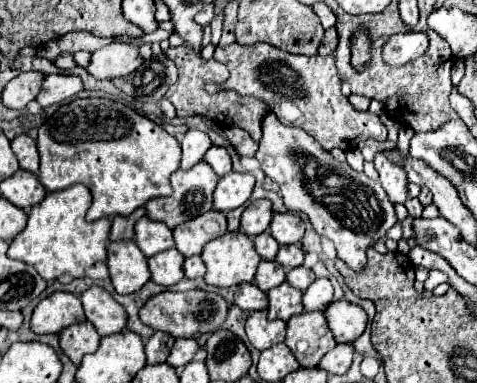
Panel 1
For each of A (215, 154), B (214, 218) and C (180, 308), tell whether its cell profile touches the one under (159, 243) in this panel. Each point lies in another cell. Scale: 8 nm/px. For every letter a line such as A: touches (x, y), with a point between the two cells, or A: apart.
A: apart
B: touches (173, 239)
C: apart

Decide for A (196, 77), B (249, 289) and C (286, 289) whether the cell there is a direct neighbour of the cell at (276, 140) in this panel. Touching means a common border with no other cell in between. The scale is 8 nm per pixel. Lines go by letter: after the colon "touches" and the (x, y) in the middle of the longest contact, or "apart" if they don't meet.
A: touches (261, 126)
B: apart
C: apart

